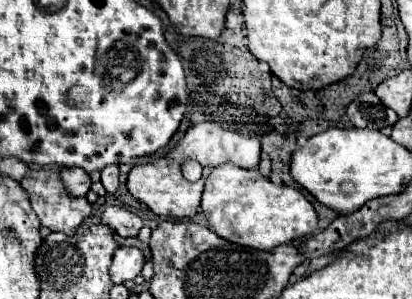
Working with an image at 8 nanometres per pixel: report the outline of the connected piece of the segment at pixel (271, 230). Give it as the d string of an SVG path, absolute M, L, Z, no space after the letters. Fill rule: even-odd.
M219 165L211 171L205 181L201 211L219 237L261 251L311 235L319 221L313 205L299 189L275 185L257 169L239 169L235 165Z

